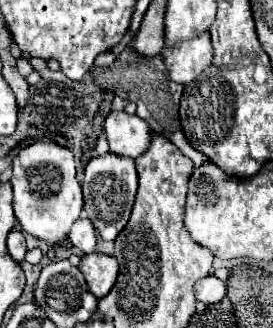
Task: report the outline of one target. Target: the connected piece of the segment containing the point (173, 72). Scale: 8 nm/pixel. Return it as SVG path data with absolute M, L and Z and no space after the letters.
M204 32L202 36L190 42L180 42L174 48L164 46L162 58L172 80L186 86L188 82L194 82L208 66L212 66L210 34Z

